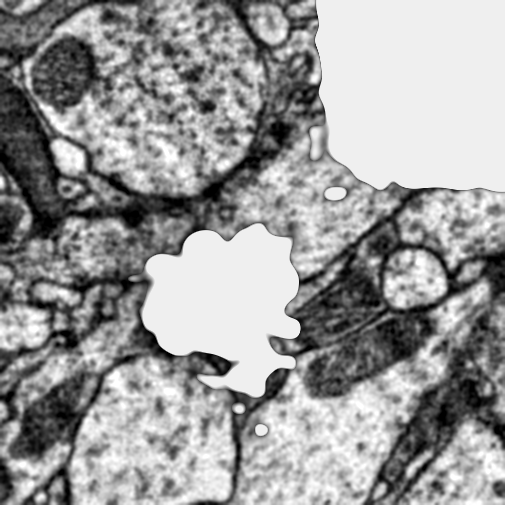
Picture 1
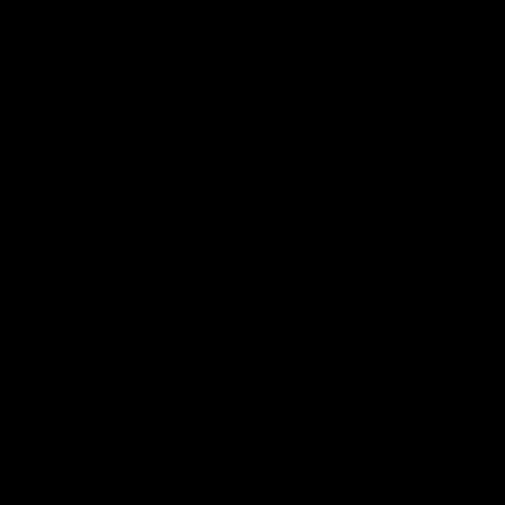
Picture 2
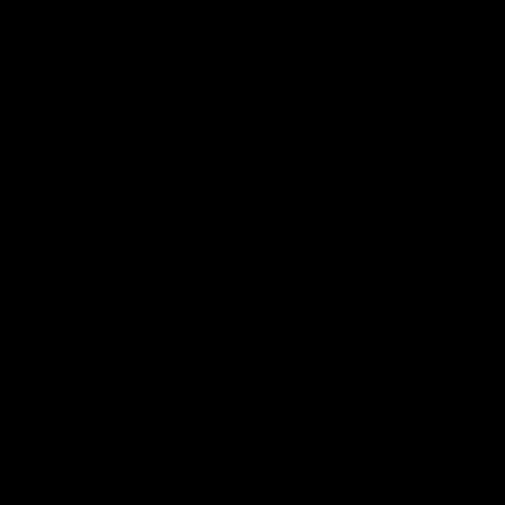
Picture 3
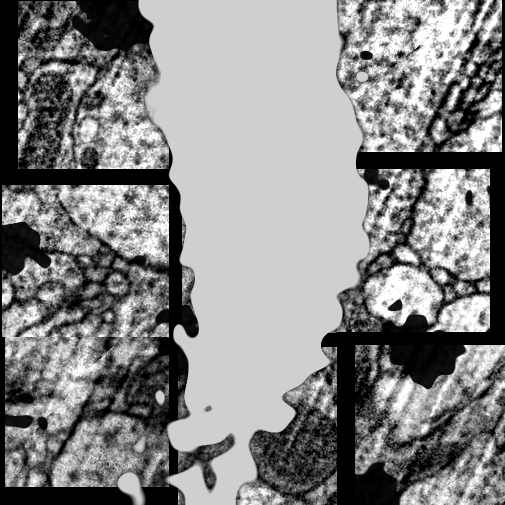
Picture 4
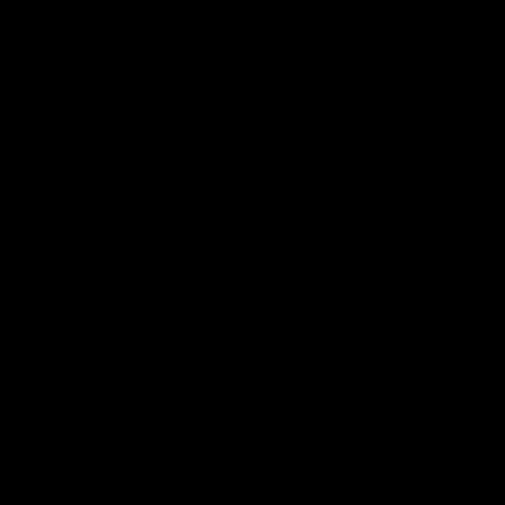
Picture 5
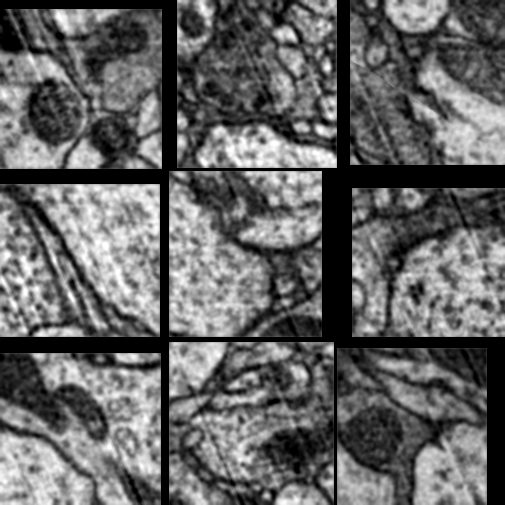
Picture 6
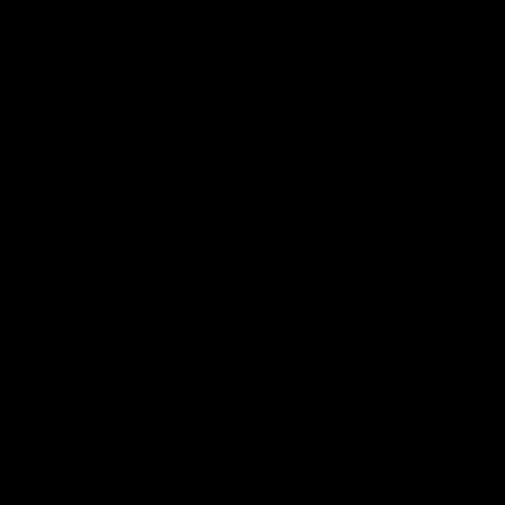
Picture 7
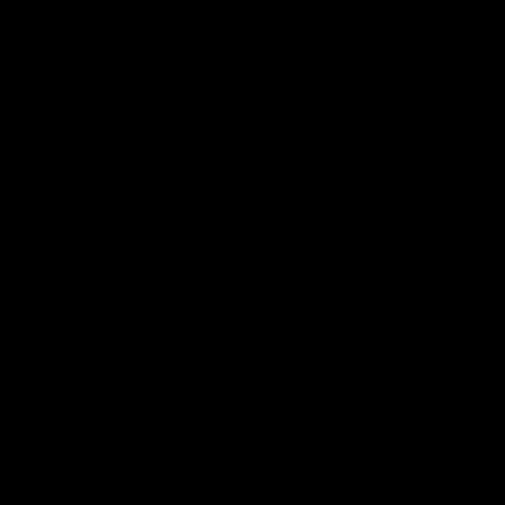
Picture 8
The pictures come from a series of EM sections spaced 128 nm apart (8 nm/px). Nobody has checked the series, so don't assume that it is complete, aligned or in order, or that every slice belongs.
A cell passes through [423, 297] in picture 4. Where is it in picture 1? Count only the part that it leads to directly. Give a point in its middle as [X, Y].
[413, 277]

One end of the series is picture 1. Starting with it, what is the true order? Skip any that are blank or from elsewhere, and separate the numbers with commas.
1, 6, 4

